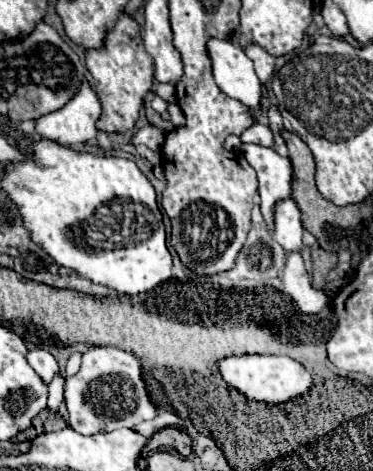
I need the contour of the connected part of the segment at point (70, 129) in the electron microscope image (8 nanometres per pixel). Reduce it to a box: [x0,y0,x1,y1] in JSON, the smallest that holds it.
[37,80,101,146]

